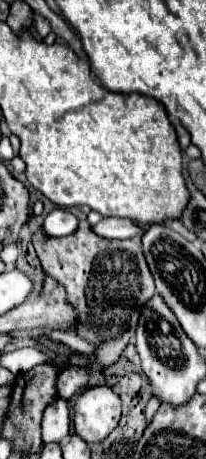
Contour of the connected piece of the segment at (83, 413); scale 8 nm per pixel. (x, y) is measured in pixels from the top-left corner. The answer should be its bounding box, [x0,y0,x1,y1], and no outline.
[73,385,121,443]

